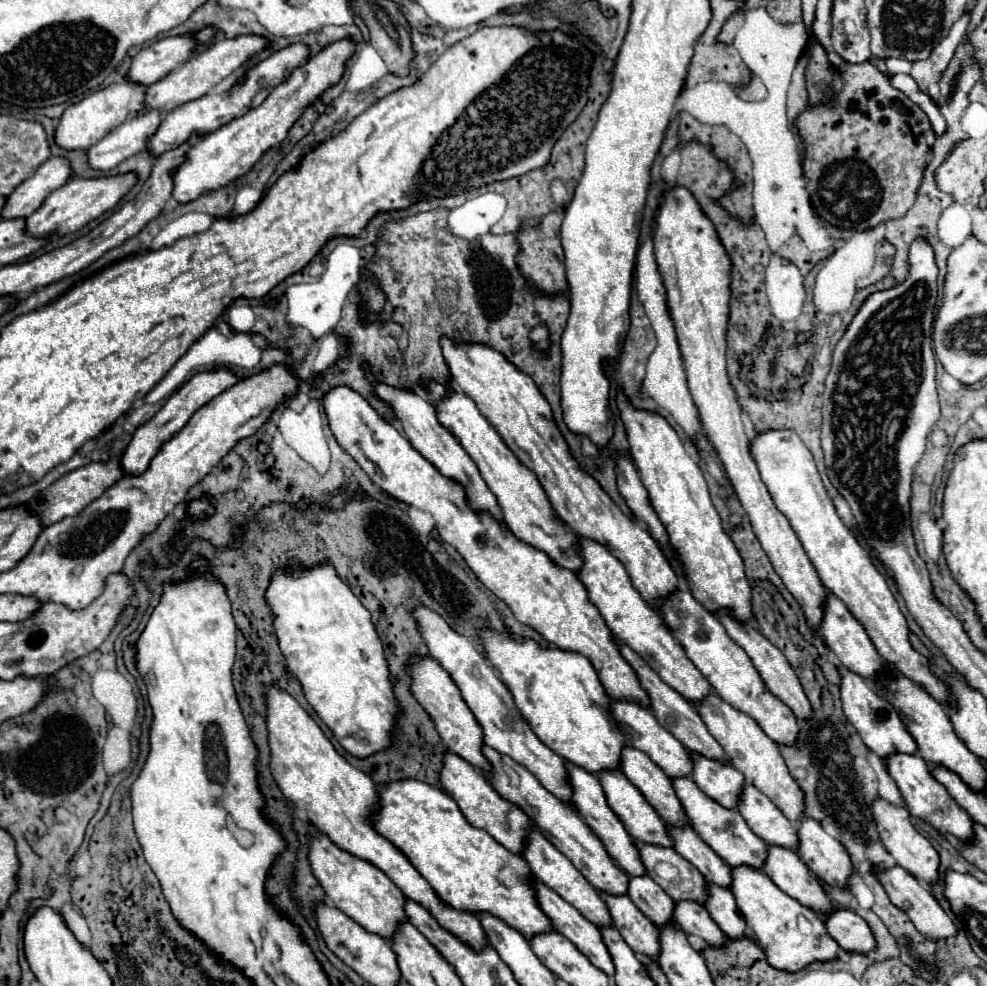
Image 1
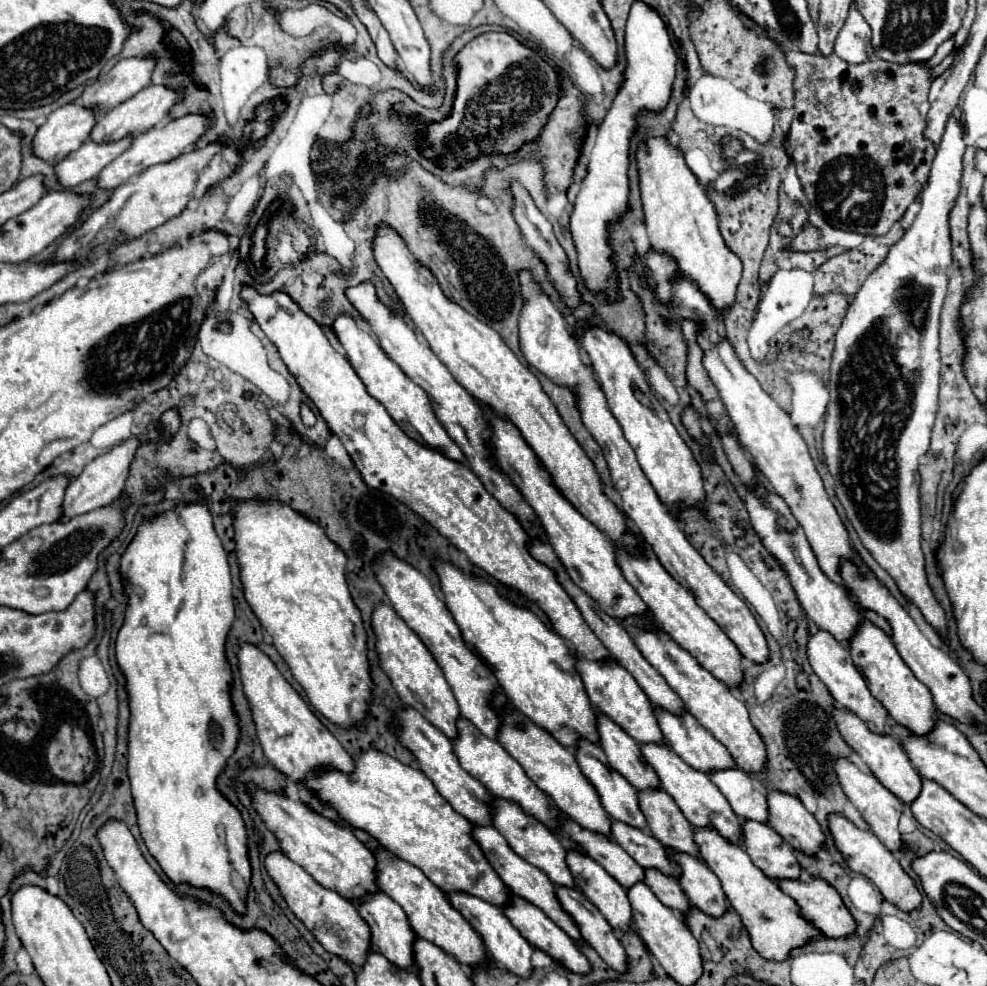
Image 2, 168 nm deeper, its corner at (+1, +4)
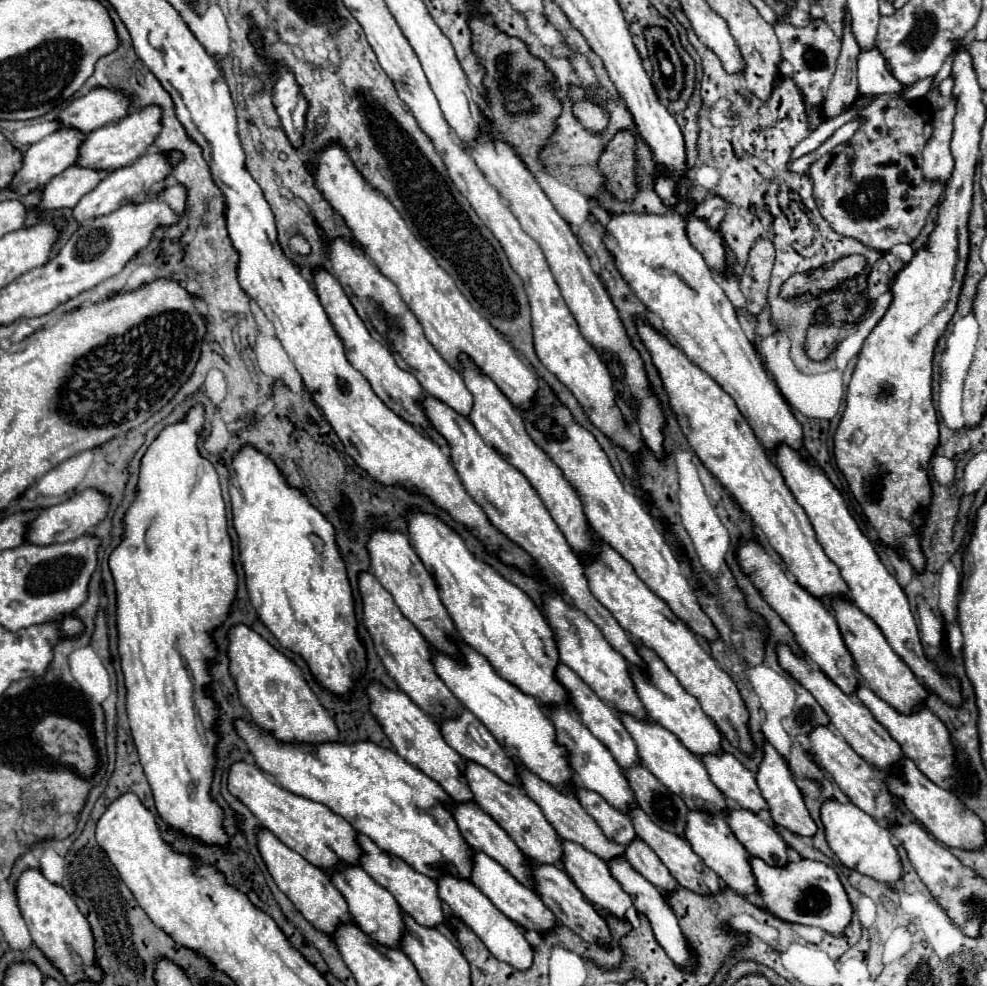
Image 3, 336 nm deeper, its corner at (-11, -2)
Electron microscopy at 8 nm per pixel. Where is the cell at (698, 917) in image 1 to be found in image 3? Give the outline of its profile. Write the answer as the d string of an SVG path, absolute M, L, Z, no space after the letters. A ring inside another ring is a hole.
M635 838L633 842L629 842L625 846L625 854L623 856L653 886L661 888L663 892L673 892L675 890L675 886L677 886L675 878L669 874L669 870L665 868L665 864L661 864L661 860L657 858L657 854L641 838Z

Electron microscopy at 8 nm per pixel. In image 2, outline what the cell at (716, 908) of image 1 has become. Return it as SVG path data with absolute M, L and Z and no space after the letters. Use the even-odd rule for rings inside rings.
M667 850L667 852L683 868L683 876L679 884L685 890L691 906L705 910L705 914L713 914L713 918L725 914L725 910L729 908L725 892L721 888L719 878L705 866L705 862L689 854L679 854L675 850Z

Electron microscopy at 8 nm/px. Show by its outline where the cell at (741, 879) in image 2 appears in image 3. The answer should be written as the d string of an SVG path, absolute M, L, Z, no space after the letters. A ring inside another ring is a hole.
M691 810L687 816L687 824L685 824L685 840L689 842L693 852L697 856L701 856L701 860L721 878L721 882L725 886L729 886L731 890L735 890L741 896L757 892L755 878L753 878L751 866L749 866L749 854L747 854L745 846L733 836L733 832L729 830L729 826L721 814Z

